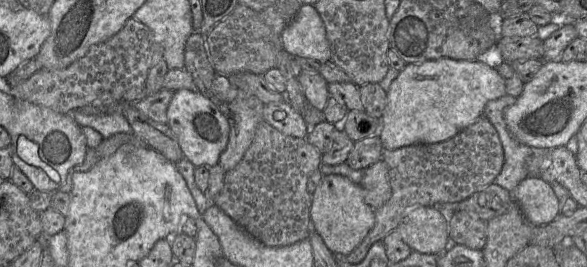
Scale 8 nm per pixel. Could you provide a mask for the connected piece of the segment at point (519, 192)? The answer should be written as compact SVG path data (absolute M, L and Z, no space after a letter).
M528 176L513 192L526 221L532 226L544 226L560 215L560 203L550 183L539 176Z

